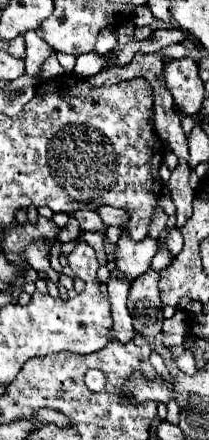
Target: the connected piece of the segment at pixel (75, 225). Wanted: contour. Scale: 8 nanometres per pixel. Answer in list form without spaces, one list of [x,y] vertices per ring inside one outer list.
[[[71,216],[69,222],[67,222],[63,228],[59,228],[59,236],[57,236],[57,240],[59,240],[59,242],[73,242],[73,240],[79,238],[79,234],[81,234],[79,222],[73,220],[73,216]]]

